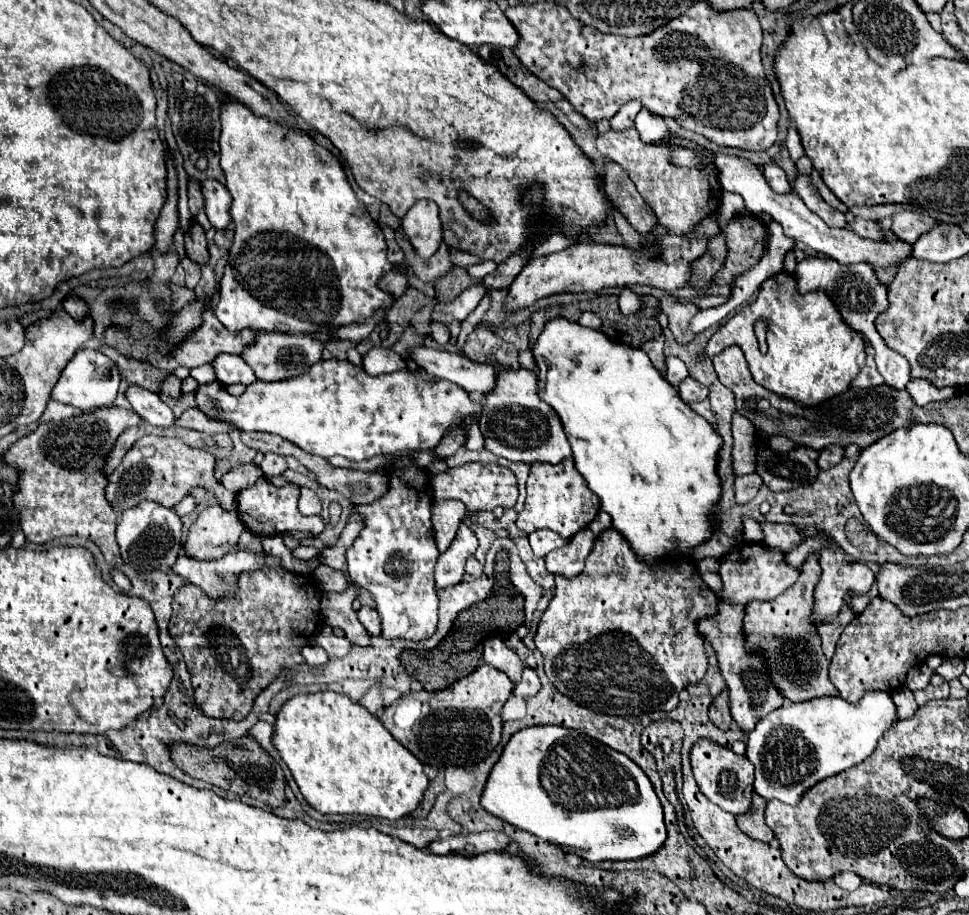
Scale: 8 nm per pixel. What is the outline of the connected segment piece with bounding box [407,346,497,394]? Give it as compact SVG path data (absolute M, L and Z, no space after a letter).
M417 346L407 350L407 358L413 360L419 368L423 368L427 374L449 380L467 392L487 394L495 386L497 372L493 370L493 366L473 362L453 352Z

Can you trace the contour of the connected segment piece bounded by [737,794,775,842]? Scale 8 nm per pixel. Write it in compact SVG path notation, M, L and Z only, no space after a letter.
M753 794L753 806L751 806L751 810L745 812L745 814L741 814L741 816L737 816L737 824L739 824L739 828L741 828L747 836L751 836L753 840L771 842L771 840L775 838L775 834L773 834L773 830L771 830L771 828L765 824L765 820L763 820L765 804L767 804L767 802L765 802L761 796Z

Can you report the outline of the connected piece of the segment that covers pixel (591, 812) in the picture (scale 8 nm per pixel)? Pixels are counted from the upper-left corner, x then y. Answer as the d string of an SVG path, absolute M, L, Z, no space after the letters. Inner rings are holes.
M529 726L515 732L487 778L481 806L507 824L547 840L565 852L575 852L591 864L603 860L639 860L657 852L667 838L663 808L645 772L625 754L563 726ZM611 826L629 826L635 832L635 838L621 840L611 832Z

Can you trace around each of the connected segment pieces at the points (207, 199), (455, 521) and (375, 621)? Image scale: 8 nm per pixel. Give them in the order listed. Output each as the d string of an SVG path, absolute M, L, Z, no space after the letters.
M205 180L201 184L201 194L209 222L215 228L227 228L231 224L231 216L229 216L231 194L227 192L227 188L217 180Z
M435 500L431 506L431 520L439 552L445 552L455 538L455 532L465 518L465 506L459 500Z
M361 606L357 610L357 616L359 616L359 622L365 626L365 630L369 634L379 634L381 632L381 624L379 624L379 616L377 612L371 608L371 606Z

